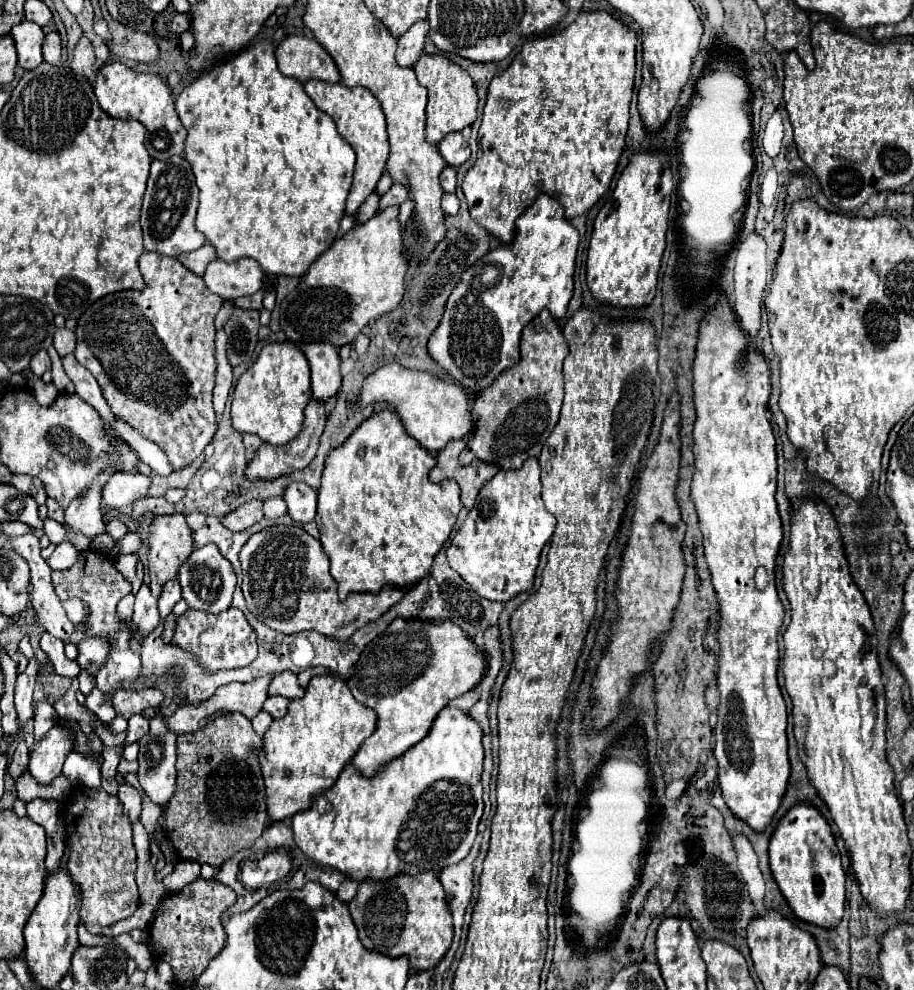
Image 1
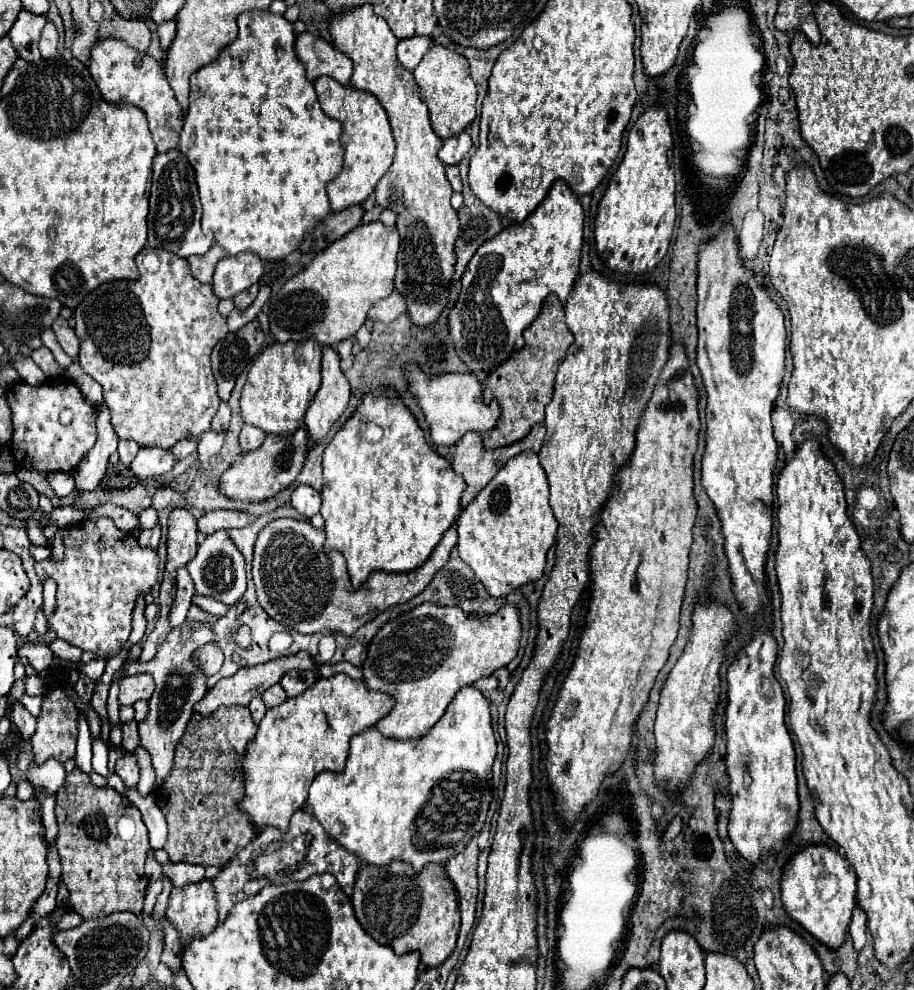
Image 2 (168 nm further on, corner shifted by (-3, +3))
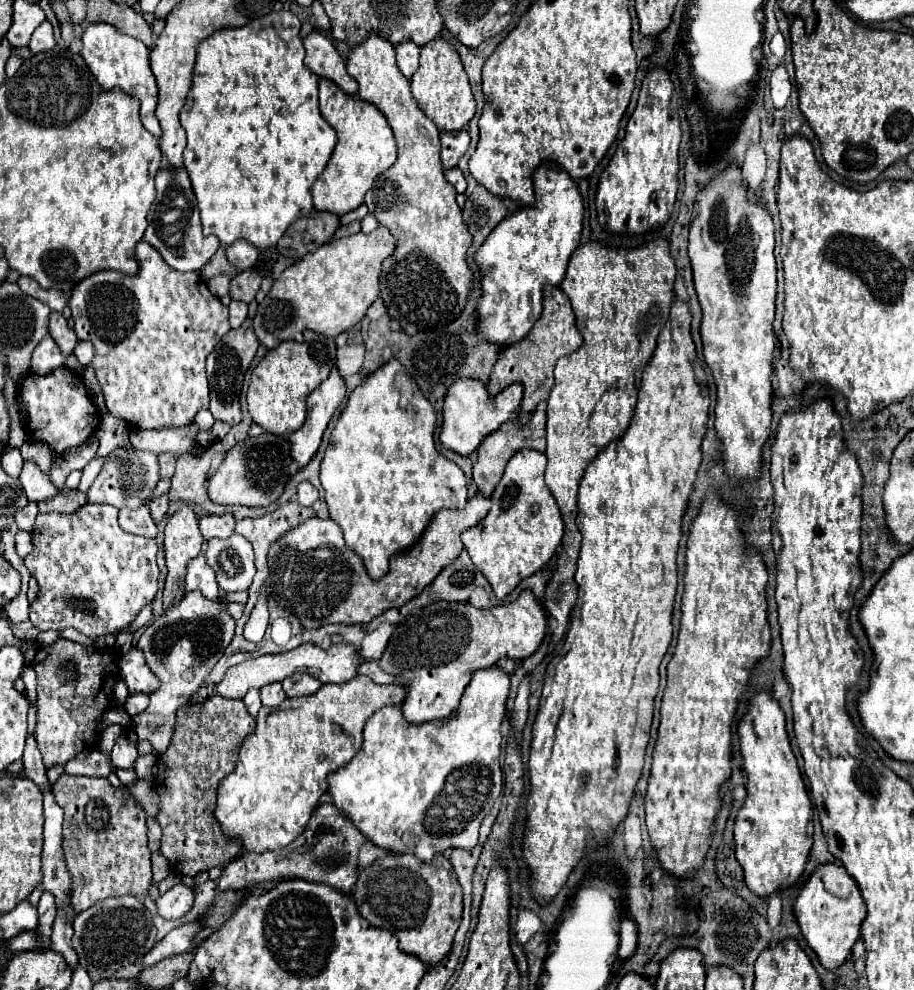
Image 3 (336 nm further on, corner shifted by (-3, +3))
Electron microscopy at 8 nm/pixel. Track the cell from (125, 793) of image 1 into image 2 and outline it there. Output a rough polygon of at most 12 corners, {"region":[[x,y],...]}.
{"region":[[133,754],[115,766],[117,776],[127,788],[139,782],[139,768]]}

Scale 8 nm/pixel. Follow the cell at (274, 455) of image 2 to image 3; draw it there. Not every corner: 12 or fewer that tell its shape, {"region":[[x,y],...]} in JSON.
{"region":[[285,436],[235,444],[209,476],[215,504],[269,506],[293,474]]}

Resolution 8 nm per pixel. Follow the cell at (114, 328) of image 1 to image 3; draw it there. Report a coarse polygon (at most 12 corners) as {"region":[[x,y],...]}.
{"region":[[151,244],[69,300],[107,408],[133,428],[209,406],[231,330],[197,272]]}

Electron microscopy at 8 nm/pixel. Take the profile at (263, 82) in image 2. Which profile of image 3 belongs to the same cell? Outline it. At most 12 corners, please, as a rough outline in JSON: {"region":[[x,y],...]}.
{"region":[[271,12],[199,44],[181,110],[203,232],[275,246],[337,144]]}

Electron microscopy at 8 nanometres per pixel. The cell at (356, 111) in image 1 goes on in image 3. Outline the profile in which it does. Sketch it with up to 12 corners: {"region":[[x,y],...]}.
{"region":[[319,78],[337,144],[311,186],[313,208],[343,216],[395,164],[375,106]]}

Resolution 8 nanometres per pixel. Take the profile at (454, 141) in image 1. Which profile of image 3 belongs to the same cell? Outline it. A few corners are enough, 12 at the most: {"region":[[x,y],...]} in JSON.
{"region":[[465,130],[441,132],[443,168],[455,168],[469,148]]}

